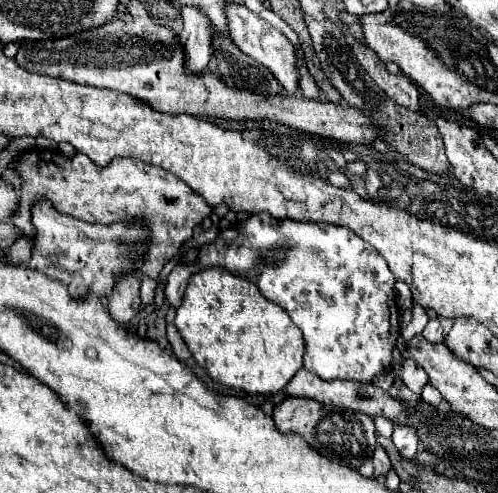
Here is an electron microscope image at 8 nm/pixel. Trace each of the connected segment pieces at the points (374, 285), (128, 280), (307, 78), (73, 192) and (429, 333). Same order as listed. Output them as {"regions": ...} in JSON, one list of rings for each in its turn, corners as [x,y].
{"regions":[[[[265,212],[253,214],[253,216],[249,216],[245,222],[239,222],[239,224],[235,224],[235,226],[223,230],[221,236],[219,236],[215,242],[201,246],[201,254],[199,254],[199,260],[197,260],[195,266],[189,266],[189,268],[175,266],[175,268],[173,268],[173,272],[171,272],[169,278],[167,278],[167,286],[165,286],[165,302],[167,302],[167,306],[177,308],[177,306],[181,304],[181,298],[183,298],[183,292],[185,292],[185,284],[187,284],[187,280],[191,278],[193,272],[197,272],[201,266],[205,268],[205,266],[217,266],[217,264],[219,264],[219,266],[225,266],[229,272],[233,272],[233,274],[237,274],[237,276],[241,276],[241,278],[253,282],[253,284],[261,290],[261,294],[263,294],[267,300],[271,300],[273,304],[281,306],[281,308],[289,314],[289,318],[293,320],[293,324],[295,324],[297,328],[301,328],[303,338],[305,338],[305,346],[307,346],[305,356],[303,356],[303,366],[305,366],[307,370],[315,372],[317,376],[321,376],[321,378],[325,378],[325,380],[341,378],[341,380],[361,380],[361,382],[371,382],[377,374],[383,374],[383,372],[389,372],[389,370],[391,370],[391,360],[393,360],[391,352],[393,352],[395,342],[397,342],[397,338],[399,338],[399,310],[397,310],[397,306],[395,306],[395,276],[393,276],[393,272],[389,270],[389,266],[387,266],[387,262],[383,260],[383,256],[377,254],[377,250],[375,250],[373,246],[369,246],[367,242],[359,240],[359,236],[355,236],[349,228],[341,228],[341,226],[333,226],[333,224],[313,224],[313,222],[295,222],[295,220],[275,220],[275,218],[271,218],[269,214],[265,214]]],[[[121,276],[117,280],[117,288],[109,298],[107,312],[113,314],[113,320],[119,324],[129,324],[131,318],[139,312],[139,278],[137,276]]],[[[299,64],[299,72],[301,72],[301,76],[299,76],[299,88],[301,88],[303,96],[317,98],[317,92],[319,92],[319,88],[317,88],[317,84],[315,84],[313,76],[309,74],[307,66],[305,66],[305,64]]],[[[31,148],[17,154],[9,166],[21,178],[21,198],[17,210],[11,216],[11,224],[23,236],[33,238],[31,208],[37,204],[37,200],[49,200],[57,212],[89,224],[113,224],[141,216],[153,226],[149,252],[141,270],[149,278],[159,276],[165,262],[177,254],[183,242],[191,240],[195,226],[199,226],[213,212],[213,208],[183,180],[177,180],[177,176],[163,172],[163,168],[133,158],[115,158],[101,168],[79,152],[67,158],[59,150]]],[[[433,318],[433,320],[429,320],[427,322],[427,326],[425,326],[425,330],[423,330],[423,336],[429,340],[429,342],[443,342],[443,330],[441,330],[441,324],[439,324],[439,320],[437,318]]]]}

